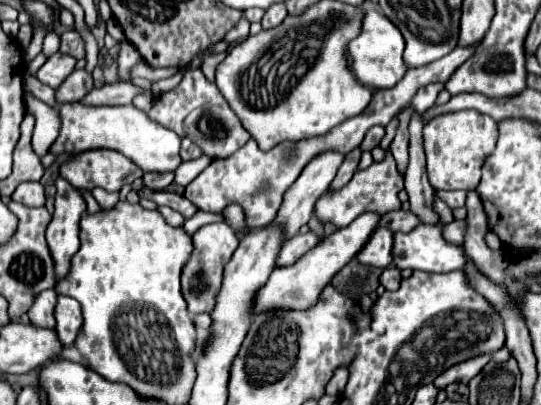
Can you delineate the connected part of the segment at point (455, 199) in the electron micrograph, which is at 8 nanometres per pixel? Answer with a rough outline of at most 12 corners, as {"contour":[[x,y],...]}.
{"contour":[[438,192],[450,208],[464,206],[466,192]]}

